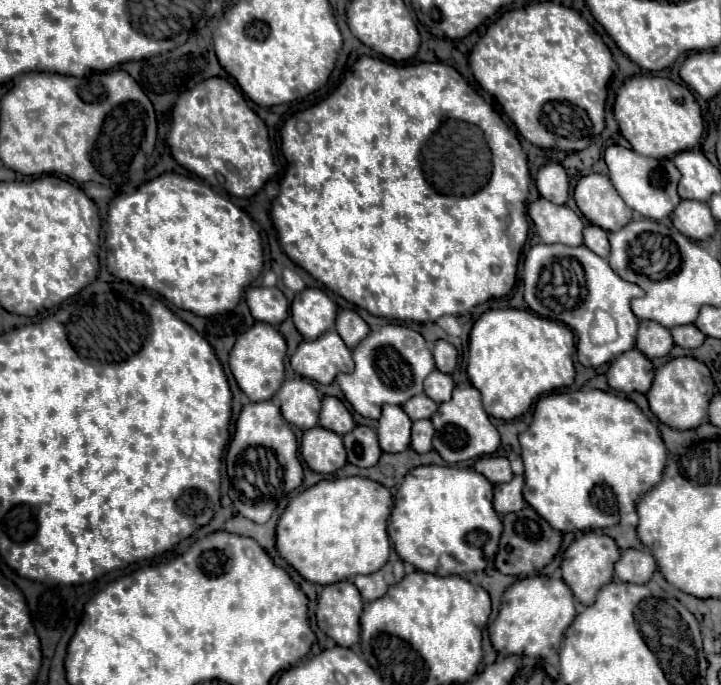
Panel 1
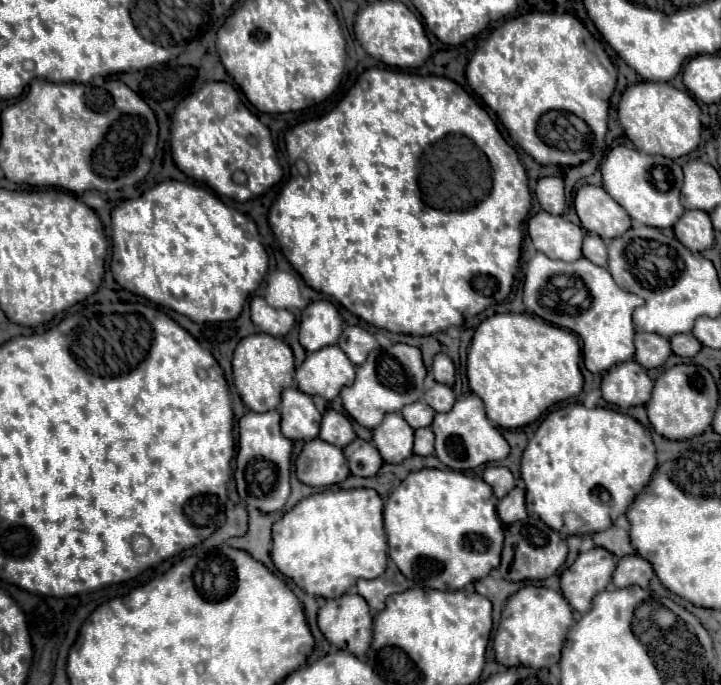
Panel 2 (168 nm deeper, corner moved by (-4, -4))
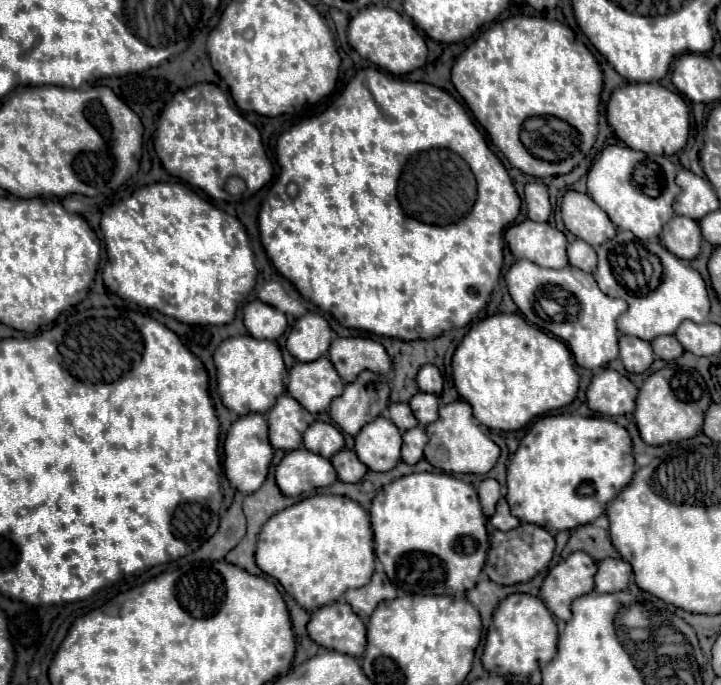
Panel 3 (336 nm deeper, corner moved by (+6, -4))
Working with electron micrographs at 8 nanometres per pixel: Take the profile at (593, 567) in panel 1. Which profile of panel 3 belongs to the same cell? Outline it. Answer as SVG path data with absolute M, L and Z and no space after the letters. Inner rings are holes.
M572 553L568 559L548 571L540 587L540 599L546 603L552 615L568 621L568 617L572 617L572 601L594 589L594 575L596 561L592 561L592 557L586 553Z

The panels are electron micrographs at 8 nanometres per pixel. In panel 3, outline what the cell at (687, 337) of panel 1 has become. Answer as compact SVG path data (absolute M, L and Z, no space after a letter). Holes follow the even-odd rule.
M674 335L656 337L652 341L652 349L654 349L654 355L658 359L664 359L664 361L672 361L672 359L676 359L676 357L680 357L684 353L684 349L680 349L680 343L676 341Z

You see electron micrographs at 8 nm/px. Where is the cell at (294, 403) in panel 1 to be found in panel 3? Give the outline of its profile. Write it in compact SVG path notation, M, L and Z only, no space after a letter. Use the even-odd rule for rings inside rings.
M282 395L278 397L276 405L266 413L268 421L268 435L270 435L270 445L274 449L300 449L302 443L302 433L306 431L308 423L304 421L302 407L294 397Z

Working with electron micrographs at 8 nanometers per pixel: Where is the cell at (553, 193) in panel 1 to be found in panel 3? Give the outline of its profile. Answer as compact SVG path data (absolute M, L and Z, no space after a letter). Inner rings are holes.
M528 183L524 187L524 201L528 207L528 219L532 221L548 221L550 217L550 201L548 189L542 183Z

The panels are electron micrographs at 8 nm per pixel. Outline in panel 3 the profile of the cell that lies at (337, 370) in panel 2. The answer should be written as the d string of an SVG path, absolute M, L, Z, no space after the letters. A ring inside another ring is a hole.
M326 357L312 363L296 363L288 375L288 393L312 415L328 411L332 399L340 397L344 381Z

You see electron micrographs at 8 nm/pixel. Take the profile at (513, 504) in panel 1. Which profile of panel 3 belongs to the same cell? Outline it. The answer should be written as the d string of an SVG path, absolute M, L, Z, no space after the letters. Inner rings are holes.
M506 499L498 501L496 513L490 517L490 525L494 529L500 529L500 531L510 531L510 529L516 529L516 525L520 525L520 521L516 517L512 517Z

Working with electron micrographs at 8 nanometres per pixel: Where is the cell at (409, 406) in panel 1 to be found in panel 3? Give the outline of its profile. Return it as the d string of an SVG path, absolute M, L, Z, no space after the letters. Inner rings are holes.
M390 403L388 417L400 429L400 433L418 425L416 417L412 417L412 409L408 409L408 403Z

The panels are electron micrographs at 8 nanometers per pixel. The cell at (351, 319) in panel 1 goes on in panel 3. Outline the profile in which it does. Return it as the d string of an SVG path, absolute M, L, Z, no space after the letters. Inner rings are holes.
M364 337L334 339L328 359L344 383L356 381L356 377L366 369L378 375L390 375L394 371L394 363L384 345Z

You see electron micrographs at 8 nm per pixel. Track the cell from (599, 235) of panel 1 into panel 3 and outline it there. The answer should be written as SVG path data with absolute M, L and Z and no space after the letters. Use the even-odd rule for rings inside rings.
M576 239L574 243L568 245L568 261L572 267L582 269L586 273L596 271L596 251L586 241Z

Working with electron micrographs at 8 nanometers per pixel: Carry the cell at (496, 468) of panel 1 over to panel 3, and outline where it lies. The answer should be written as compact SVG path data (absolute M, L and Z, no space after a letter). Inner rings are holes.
M484 479L478 487L478 495L480 495L480 505L486 517L492 517L496 503L500 499L500 485L494 479Z

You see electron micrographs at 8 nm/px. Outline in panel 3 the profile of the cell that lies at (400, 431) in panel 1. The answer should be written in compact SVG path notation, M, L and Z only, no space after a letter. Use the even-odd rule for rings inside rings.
M376 417L356 435L356 455L372 471L390 471L400 461L402 437L386 417Z

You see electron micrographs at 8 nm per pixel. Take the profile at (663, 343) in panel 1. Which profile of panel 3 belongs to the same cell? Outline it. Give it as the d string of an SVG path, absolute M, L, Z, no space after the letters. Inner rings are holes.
M622 335L620 337L620 359L628 373L644 373L652 365L654 353L648 341Z

